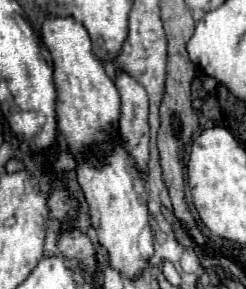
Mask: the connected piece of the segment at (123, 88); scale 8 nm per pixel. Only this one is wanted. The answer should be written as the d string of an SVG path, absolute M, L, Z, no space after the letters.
M118 70L114 84L122 102L118 132L142 170L148 162L148 94L130 74L122 70Z

